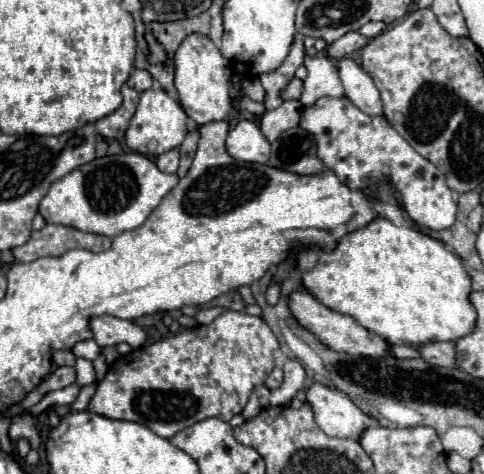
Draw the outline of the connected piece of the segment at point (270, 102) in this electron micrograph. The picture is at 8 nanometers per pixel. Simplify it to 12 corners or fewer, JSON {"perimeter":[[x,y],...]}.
{"perimeter":[[296,38],[276,72],[260,76],[266,110],[284,102],[282,92],[304,60],[304,42]]}

